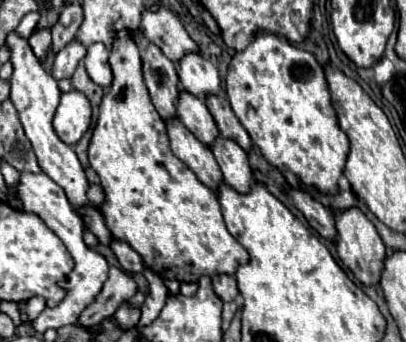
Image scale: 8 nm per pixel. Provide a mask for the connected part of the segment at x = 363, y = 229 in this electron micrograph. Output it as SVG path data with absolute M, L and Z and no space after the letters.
M359 208L345 210L343 214L335 214L337 220L337 254L341 262L353 272L353 276L365 284L365 286L375 286L379 288L379 280L385 268L385 258L387 258L387 248L377 234L375 226L365 218L365 214Z

